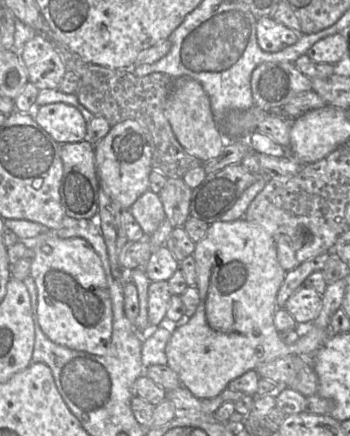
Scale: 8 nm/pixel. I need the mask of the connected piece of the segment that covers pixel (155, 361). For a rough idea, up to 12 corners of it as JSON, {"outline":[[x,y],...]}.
{"outline":[[166,321],[143,336],[145,369],[167,365],[165,350],[175,325]]}

